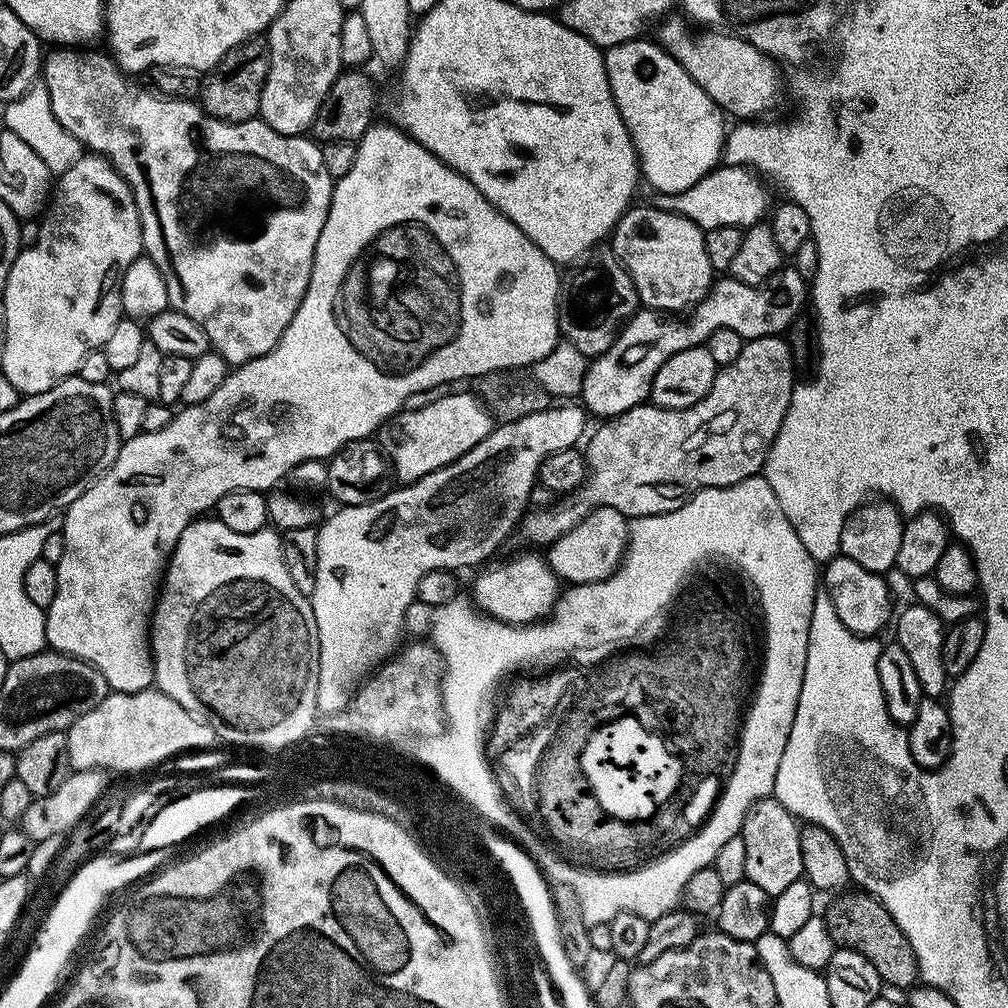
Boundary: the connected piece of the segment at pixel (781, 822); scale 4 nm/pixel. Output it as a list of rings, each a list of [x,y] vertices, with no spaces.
[[[775,798],[759,800],[750,806],[746,818],[740,827],[742,846],[746,846],[746,870],[744,879],[762,886],[769,898],[775,898],[790,886],[790,882],[801,879],[802,846],[800,845],[801,825]]]

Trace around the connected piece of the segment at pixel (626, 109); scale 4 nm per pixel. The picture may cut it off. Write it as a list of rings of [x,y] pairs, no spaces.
[[[635,38],[628,41],[622,41],[621,44],[614,45],[612,48],[604,52],[604,65],[606,66],[606,74],[610,82],[610,90],[614,102],[618,106],[618,114],[622,114],[622,122],[626,126],[626,130],[630,134],[632,144],[636,147],[636,159],[640,162],[640,176],[648,179],[648,184],[652,188],[657,188],[660,194],[671,194],[673,192],[681,192],[682,190],[690,190],[690,186],[694,186],[694,182],[698,182],[706,173],[712,171],[721,163],[722,153],[726,143],[726,127],[724,128],[725,113],[721,112],[720,107],[710,98],[710,94],[706,94],[706,90],[702,90],[702,86],[698,86],[698,82],[694,82],[694,78],[690,78],[690,74],[686,74],[676,59],[668,53],[667,50],[660,47],[659,43],[643,38]]]

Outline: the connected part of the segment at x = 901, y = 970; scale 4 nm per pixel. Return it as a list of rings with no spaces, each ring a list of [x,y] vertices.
[[[863,890],[852,891],[837,895],[833,899],[836,901],[826,913],[829,936],[833,943],[840,948],[862,954],[862,958],[866,958],[866,962],[870,962],[870,966],[878,970],[885,985],[893,984],[896,988],[904,988],[903,990],[911,989],[918,980],[916,956],[902,930],[898,930],[898,922],[890,918],[890,910],[886,910],[886,906],[882,906],[882,902],[878,902],[874,896]]]

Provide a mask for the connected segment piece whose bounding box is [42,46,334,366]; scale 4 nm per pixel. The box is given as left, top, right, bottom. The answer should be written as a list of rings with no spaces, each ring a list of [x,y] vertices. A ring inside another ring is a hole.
[[[60,46],[52,52],[43,57],[42,60],[42,83],[44,88],[50,94],[50,110],[54,110],[54,118],[58,118],[58,122],[62,127],[66,129],[69,134],[80,143],[89,153],[99,154],[110,161],[115,166],[116,171],[120,173],[128,182],[129,188],[132,190],[133,196],[136,197],[136,209],[140,215],[140,233],[142,234],[142,245],[144,245],[146,254],[152,259],[154,264],[158,267],[165,268],[163,273],[164,281],[166,282],[166,294],[168,295],[169,305],[173,309],[181,309],[183,307],[182,298],[185,302],[190,305],[188,307],[188,313],[194,318],[194,322],[198,322],[198,326],[202,326],[202,330],[208,335],[209,345],[215,351],[219,352],[223,356],[224,360],[230,366],[239,366],[250,362],[254,358],[259,356],[265,356],[276,343],[282,338],[282,334],[286,330],[286,326],[290,326],[290,322],[294,318],[294,314],[298,310],[298,306],[302,302],[302,298],[306,294],[308,289],[308,283],[310,282],[310,274],[312,273],[312,266],[314,264],[314,250],[318,246],[318,234],[322,234],[322,226],[326,226],[326,218],[328,217],[328,200],[332,193],[332,186],[334,183],[334,177],[328,173],[326,166],[324,165],[324,149],[315,139],[309,138],[307,135],[303,136],[287,136],[286,134],[278,134],[278,130],[274,130],[269,126],[265,120],[243,120],[242,122],[227,122],[221,127],[219,123],[213,121],[212,117],[207,115],[203,108],[200,107],[196,100],[180,100],[177,96],[162,96],[157,94],[155,91],[143,88],[140,84],[135,84],[133,77],[129,73],[125,72],[115,60],[112,59],[111,55],[105,54],[103,51],[100,52],[88,52],[92,50],[85,50],[80,46]],[[220,204],[240,204],[241,212],[220,212]],[[196,236],[212,236],[205,244],[196,244]]]

